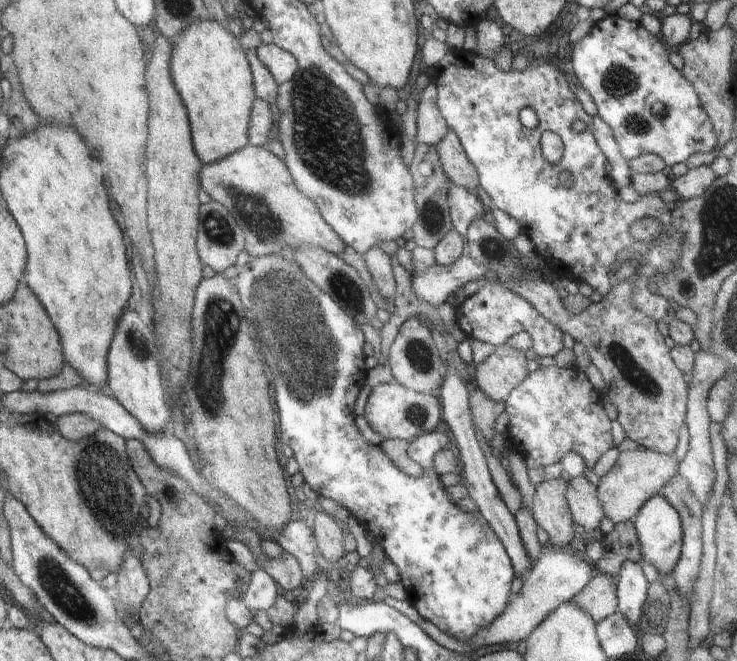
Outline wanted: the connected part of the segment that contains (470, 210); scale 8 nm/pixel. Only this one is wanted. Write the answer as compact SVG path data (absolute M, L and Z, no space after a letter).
M452 182L447 197L453 229L464 238L469 224L478 217L484 217L487 208L474 192Z

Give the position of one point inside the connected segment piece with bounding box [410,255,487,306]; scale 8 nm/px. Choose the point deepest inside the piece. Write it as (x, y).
(435, 286)

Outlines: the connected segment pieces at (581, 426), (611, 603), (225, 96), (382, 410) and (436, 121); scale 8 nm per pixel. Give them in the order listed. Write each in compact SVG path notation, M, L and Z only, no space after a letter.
M541 365L528 379L518 384L505 400L509 416L510 447L523 456L533 458L543 467L561 462L570 451L578 453L592 470L606 451L614 448L610 408L606 408L606 394L594 387L594 380L586 372L573 367Z
M595 572L584 590L574 598L574 602L599 623L618 610L616 587L612 584L612 578Z
M196 19L185 26L172 42L170 78L182 102L186 98L186 112L194 124L194 148L204 164L224 159L242 150L249 142L249 122L254 100L258 100L252 65L242 40L234 36L228 26L218 21Z
M381 383L372 388L367 398L364 418L384 440L401 438L410 443L414 436L431 433L440 422L440 404L434 396L404 388L398 383Z
M430 82L419 95L417 135L420 143L436 146L446 136L449 127L437 105L437 86Z

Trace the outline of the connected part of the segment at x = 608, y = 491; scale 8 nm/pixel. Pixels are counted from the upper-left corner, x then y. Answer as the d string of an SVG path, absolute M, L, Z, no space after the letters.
M643 450L629 451L612 467L612 470L600 478L597 484L598 496L606 516L614 524L634 520L646 502L653 495L660 493L665 484L678 474L679 461L675 454L665 455L656 451Z

